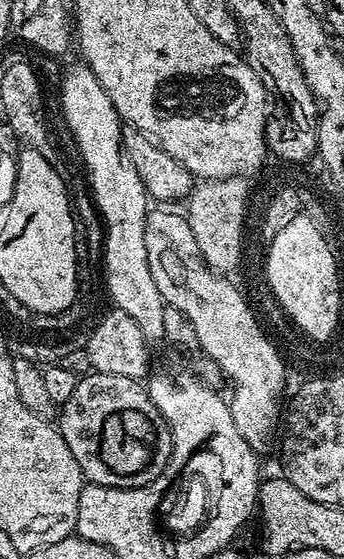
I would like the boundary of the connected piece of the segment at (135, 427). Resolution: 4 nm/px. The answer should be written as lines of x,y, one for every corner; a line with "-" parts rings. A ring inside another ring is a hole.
90,372
79,377
76,392
60,408
56,425
64,436
64,444
68,444
68,452
76,456
83,479
96,486
116,486
120,490
146,486
161,476
170,459
169,426
152,404
149,389
128,376
-
112,418
116,418
128,440
140,440
142,446
150,446
150,454
104,454
106,428
114,422

